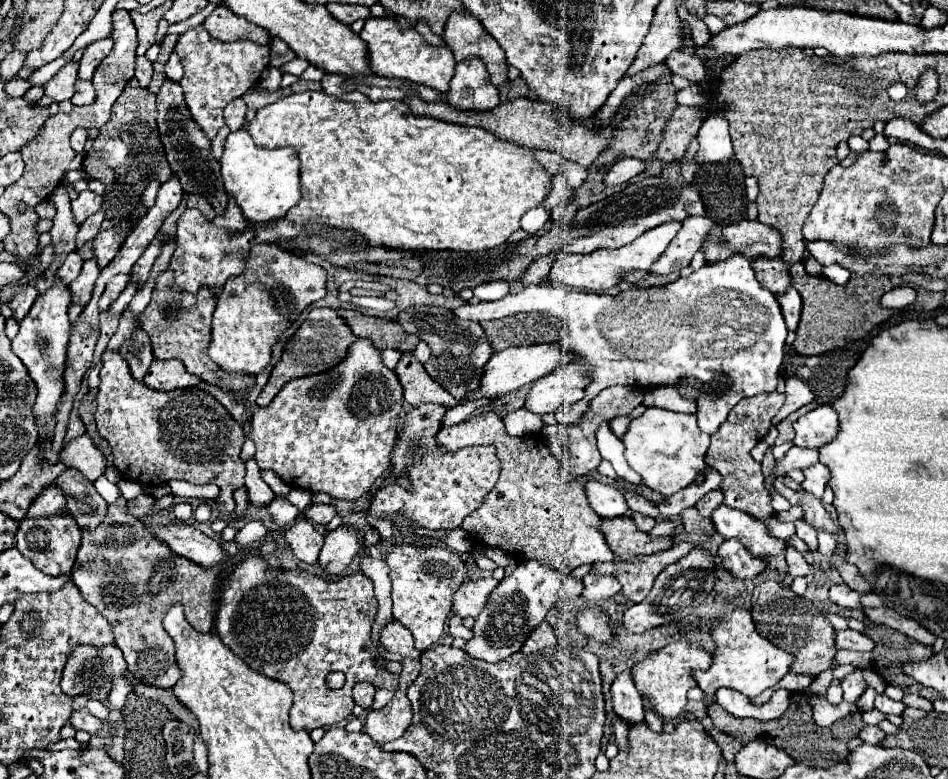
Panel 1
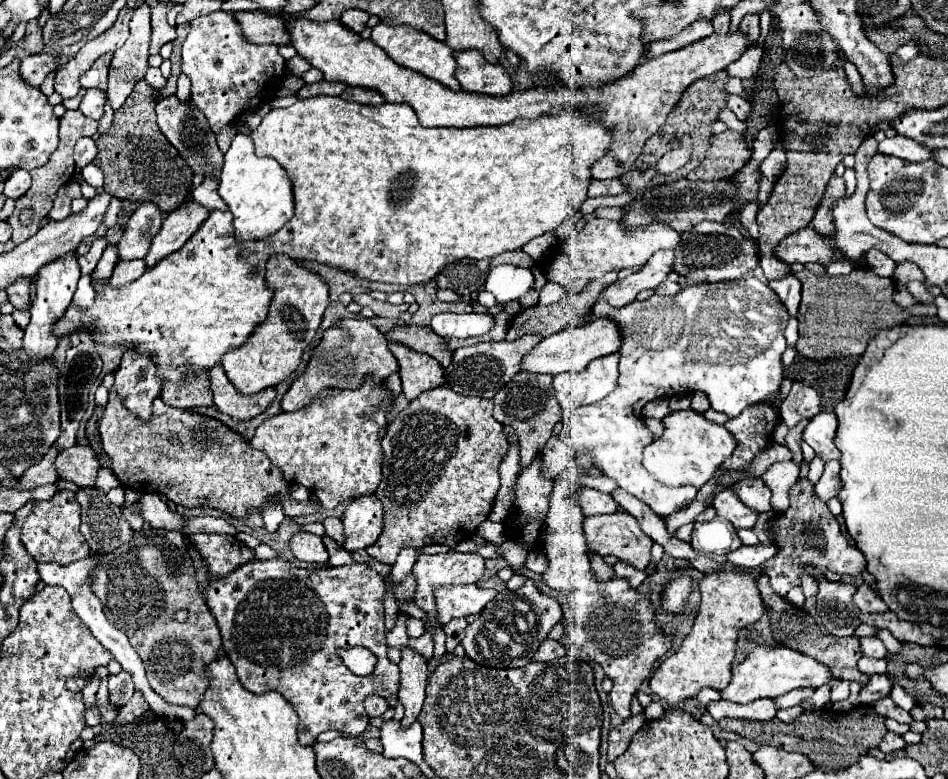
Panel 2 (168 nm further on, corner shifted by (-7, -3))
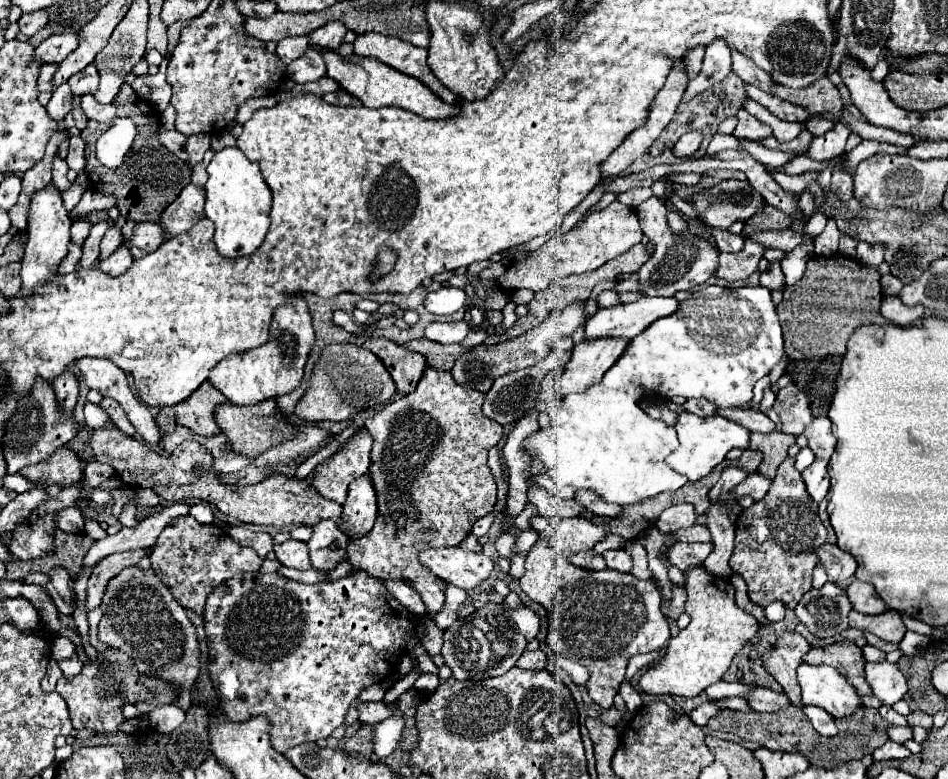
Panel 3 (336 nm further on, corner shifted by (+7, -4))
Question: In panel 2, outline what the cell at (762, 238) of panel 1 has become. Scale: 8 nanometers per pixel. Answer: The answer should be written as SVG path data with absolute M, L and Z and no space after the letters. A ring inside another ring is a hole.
M700 222L688 232L680 232L680 244L674 250L672 270L690 278L694 284L736 280L758 266L758 242L746 238L738 228L720 222Z

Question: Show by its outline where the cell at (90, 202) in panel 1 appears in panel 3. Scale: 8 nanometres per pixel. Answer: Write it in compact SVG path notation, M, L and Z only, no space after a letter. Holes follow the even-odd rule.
M88 189L84 195L82 195L82 201L70 211L70 217L72 221L78 221L78 219L84 219L86 215L94 213L94 211L106 211L110 207L114 207L114 197L110 195L102 195L94 189Z

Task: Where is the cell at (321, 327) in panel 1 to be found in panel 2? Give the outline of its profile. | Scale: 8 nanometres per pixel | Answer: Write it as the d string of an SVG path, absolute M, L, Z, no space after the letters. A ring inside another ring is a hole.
M366 318L342 320L340 326L328 328L324 332L322 342L312 350L312 358L308 362L306 372L290 386L290 390L282 398L282 410L294 412L306 408L314 396L328 388L356 390L366 376L370 376L376 384L382 384L394 372L398 372L398 362L388 348L388 340L378 328L372 326Z

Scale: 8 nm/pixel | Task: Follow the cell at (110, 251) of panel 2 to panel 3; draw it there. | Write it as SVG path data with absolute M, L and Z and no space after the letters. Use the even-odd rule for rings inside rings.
M110 227L110 229L106 231L106 235L104 235L102 243L100 243L100 257L98 257L98 261L104 261L108 255L112 255L112 253L118 249L118 245L122 245L120 229Z

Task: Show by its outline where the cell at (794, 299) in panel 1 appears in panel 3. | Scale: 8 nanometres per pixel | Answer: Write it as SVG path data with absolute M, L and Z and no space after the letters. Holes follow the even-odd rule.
M778 261L770 263L770 269L768 269L768 271L760 273L760 285L762 285L762 287L768 287L770 291L782 289L782 287L784 287L784 279L786 279L786 277L784 277Z

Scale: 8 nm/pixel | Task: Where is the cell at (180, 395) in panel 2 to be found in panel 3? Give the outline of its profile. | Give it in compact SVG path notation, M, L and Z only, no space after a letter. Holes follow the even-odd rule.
M204 381L196 393L174 405L176 423L198 435L216 435L220 433L220 427L214 423L214 407L220 403L226 403L226 397L210 381Z

